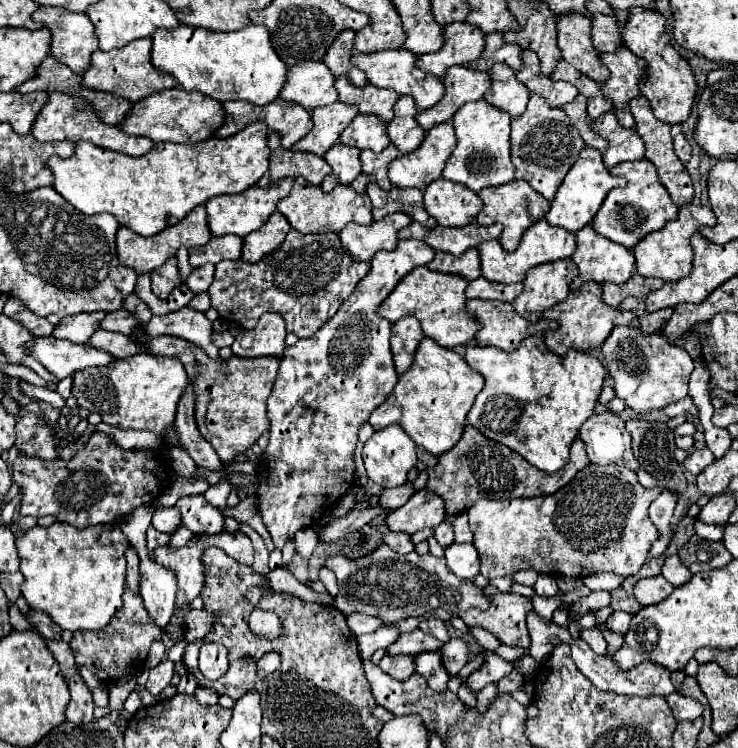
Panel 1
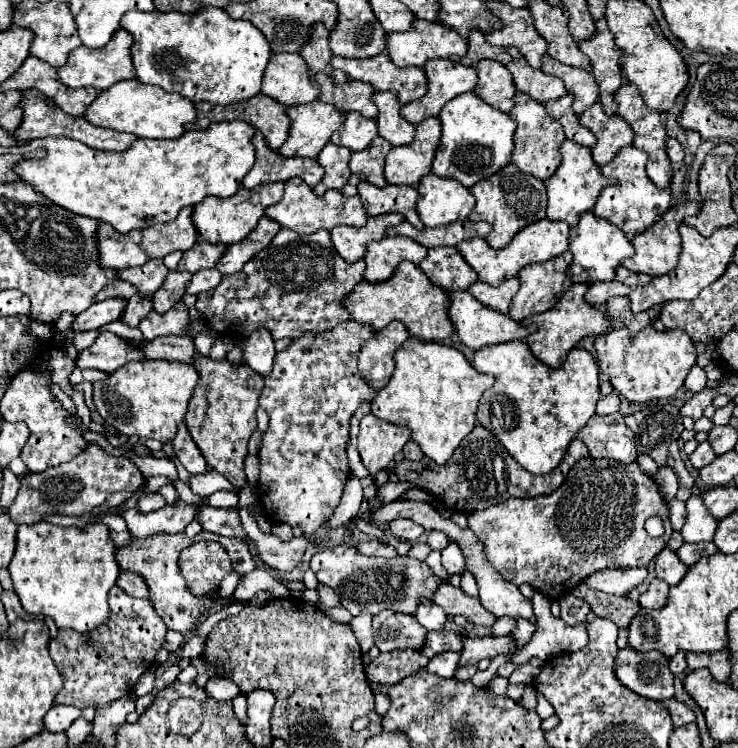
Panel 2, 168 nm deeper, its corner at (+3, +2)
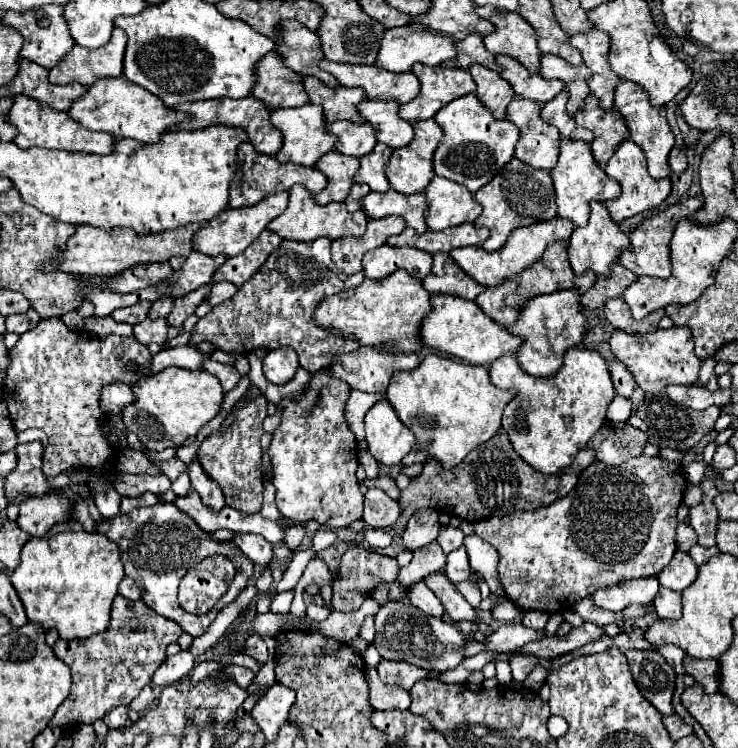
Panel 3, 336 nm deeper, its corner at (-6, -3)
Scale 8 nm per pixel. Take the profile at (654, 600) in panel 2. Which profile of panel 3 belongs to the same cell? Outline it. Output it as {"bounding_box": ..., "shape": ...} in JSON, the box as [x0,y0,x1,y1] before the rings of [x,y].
{"bounding_box":[654,587,682,619],"shape":[[[660,587],[654,599],[654,611],[660,619],[680,619],[682,617],[682,599],[678,591]]]}

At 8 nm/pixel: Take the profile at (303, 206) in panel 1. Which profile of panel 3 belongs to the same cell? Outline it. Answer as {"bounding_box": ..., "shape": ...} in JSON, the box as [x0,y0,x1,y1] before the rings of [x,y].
{"bounding_box":[268,185,368,241],"shape":[[[292,185],[292,189],[288,191],[290,201],[286,211],[276,217],[270,225],[268,231],[280,235],[282,239],[292,239],[292,241],[314,241],[318,237],[328,237],[330,241],[338,239],[338,237],[346,237],[346,235],[354,235],[360,237],[366,231],[366,223],[368,217],[364,211],[356,211],[356,213],[348,213],[344,203],[328,203],[324,207],[316,205],[312,201],[312,193],[308,193],[302,185]]]}

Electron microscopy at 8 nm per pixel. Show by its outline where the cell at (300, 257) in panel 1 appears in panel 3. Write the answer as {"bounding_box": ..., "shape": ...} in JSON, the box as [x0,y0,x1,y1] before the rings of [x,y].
{"bounding_box":[190,237,362,373],"shape":[[[324,237],[308,245],[298,241],[282,241],[278,249],[270,253],[260,271],[238,289],[232,301],[214,307],[206,317],[198,319],[192,329],[190,345],[208,341],[214,345],[214,349],[238,355],[246,355],[254,349],[290,347],[298,353],[300,365],[306,371],[316,373],[328,367],[328,357],[332,357],[332,353],[350,353],[360,345],[356,345],[356,341],[344,341],[326,333],[312,321],[312,313],[324,297],[348,287],[358,287],[362,279],[362,271],[350,277],[338,273],[330,259],[330,243],[324,241]]]}

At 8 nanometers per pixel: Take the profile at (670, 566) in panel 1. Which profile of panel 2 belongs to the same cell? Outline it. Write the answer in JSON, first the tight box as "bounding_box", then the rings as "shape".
{"bounding_box":[655,548,687,586],"shape":[[[663,548],[659,552],[659,556],[655,558],[655,574],[665,580],[669,586],[675,586],[677,582],[683,580],[683,576],[687,574],[687,566],[677,558],[677,554],[669,548]]]}

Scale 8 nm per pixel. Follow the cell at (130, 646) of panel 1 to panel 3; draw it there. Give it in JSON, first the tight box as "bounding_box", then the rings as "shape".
{"bounding_box":[48,595,182,729],"shape":[[[116,595],[110,627],[104,633],[88,639],[56,641],[54,653],[70,667],[72,687],[48,725],[70,729],[80,723],[94,723],[118,705],[128,705],[142,687],[150,685],[152,673],[166,659],[166,647],[174,643],[180,633],[182,629],[176,621],[160,617],[156,611],[148,609],[144,601],[128,601]]]}

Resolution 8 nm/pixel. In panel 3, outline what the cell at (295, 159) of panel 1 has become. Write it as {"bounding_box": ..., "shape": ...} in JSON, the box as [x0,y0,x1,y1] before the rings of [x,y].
{"bounding_box":[228,141,328,209],"shape":[[[244,141],[238,147],[238,165],[240,165],[240,175],[242,177],[240,177],[238,189],[234,189],[230,193],[230,201],[228,201],[230,209],[256,205],[260,199],[264,199],[268,195],[274,195],[274,193],[280,193],[280,191],[288,191],[294,183],[304,185],[310,193],[320,193],[326,187],[326,183],[328,183],[324,173],[320,173],[318,169],[300,167],[300,165],[292,165],[292,163],[280,163],[280,161],[276,161],[270,155],[256,153],[256,149],[252,149],[252,145],[248,145],[248,141]]]}

